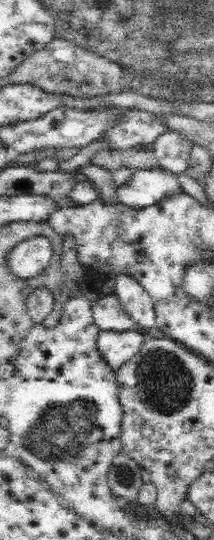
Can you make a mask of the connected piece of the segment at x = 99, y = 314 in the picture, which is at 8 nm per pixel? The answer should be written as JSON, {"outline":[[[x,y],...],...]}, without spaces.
{"outline":[[[113,293],[93,302],[93,321],[99,331],[124,332],[133,330],[136,326],[124,314]]]}

